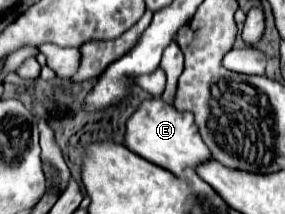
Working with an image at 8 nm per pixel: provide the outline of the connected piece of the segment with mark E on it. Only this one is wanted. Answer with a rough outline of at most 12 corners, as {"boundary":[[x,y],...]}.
{"boundary":[[148,98],[126,120],[134,154],[182,174],[212,158],[192,114]]}

